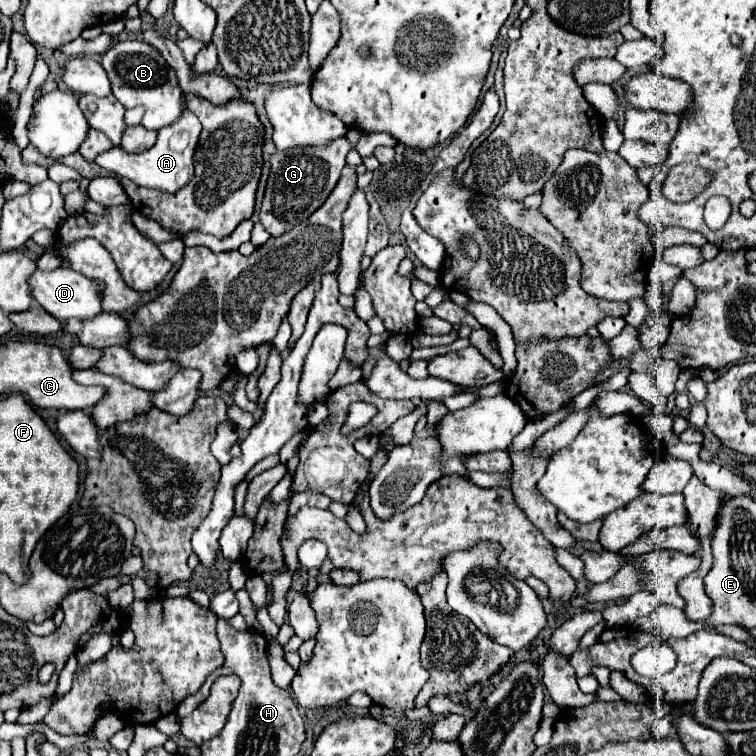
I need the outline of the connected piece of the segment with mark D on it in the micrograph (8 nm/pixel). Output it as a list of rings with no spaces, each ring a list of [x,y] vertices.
[[[55,269],[55,271],[35,271],[29,279],[31,285],[31,295],[33,299],[47,309],[57,319],[71,319],[67,315],[79,315],[77,319],[91,319],[101,313],[101,301],[103,301],[103,281],[91,281],[83,277],[81,273],[73,269]]]

